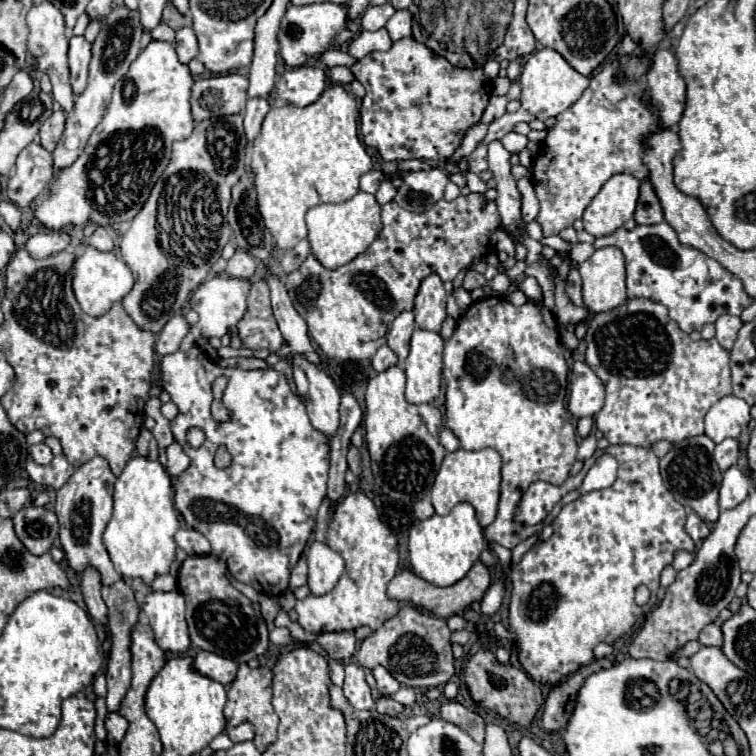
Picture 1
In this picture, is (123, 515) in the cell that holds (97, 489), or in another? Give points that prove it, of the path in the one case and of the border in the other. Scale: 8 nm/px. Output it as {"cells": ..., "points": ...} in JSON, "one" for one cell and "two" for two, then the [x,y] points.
{"cells":"two","points":[[117,477],[113,491],[113,514],[104,530],[103,543],[110,555],[114,568],[121,574],[122,578]]}

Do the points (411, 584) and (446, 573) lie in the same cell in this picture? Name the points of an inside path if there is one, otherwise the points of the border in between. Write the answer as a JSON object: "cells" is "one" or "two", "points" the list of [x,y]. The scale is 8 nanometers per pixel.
{"cells":"two","points":[[409,568],[411,571],[414,571],[414,574],[423,578],[426,582],[434,584],[434,586],[448,587],[462,580],[472,569],[473,565]]}

